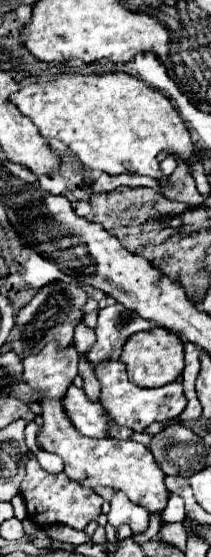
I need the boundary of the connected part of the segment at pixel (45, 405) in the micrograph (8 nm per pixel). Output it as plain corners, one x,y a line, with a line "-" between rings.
51,341
39,353
27,355
23,359
23,367
25,367
23,369
23,381
35,393
39,393
39,405
43,409
43,413
41,413
43,427
37,433
37,445
63,459
65,475
71,481
77,481
79,485
89,487
89,489
95,489
101,485
113,487
113,489
123,491
133,503
143,505
149,513
163,511
167,505
167,497
169,497
169,491
163,485
165,475
145,445
131,441
131,439
119,441
113,437
89,439
73,427
69,415
65,413
63,397
65,397
69,385
73,383
73,379
77,375
77,365
79,365
77,349
73,345
59,349
57,341

